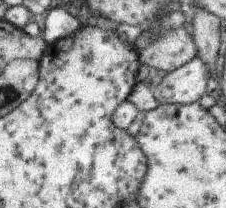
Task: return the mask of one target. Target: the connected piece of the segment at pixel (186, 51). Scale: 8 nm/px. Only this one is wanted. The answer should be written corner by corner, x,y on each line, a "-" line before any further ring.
182,27
159,36
144,50
137,47
135,50
141,64
152,71
159,69
166,74
177,70
196,56
196,44
192,35
188,35

